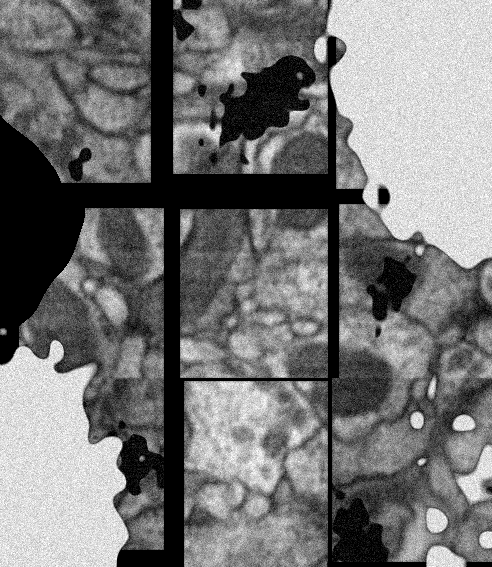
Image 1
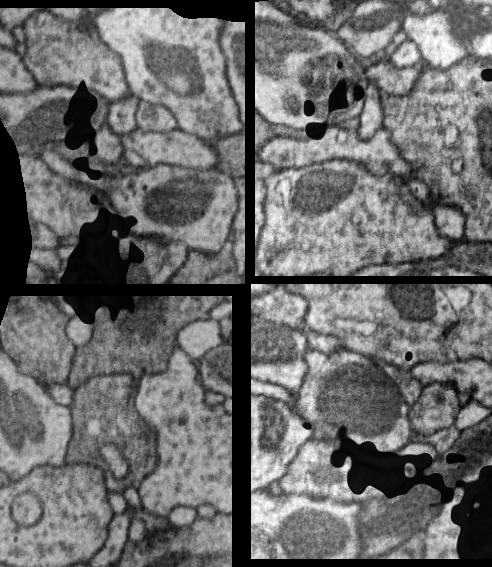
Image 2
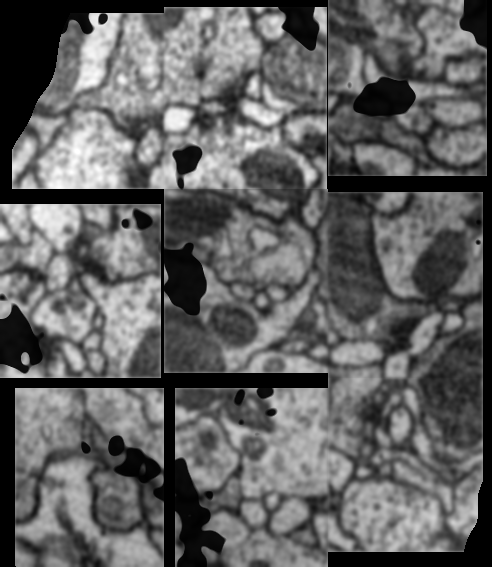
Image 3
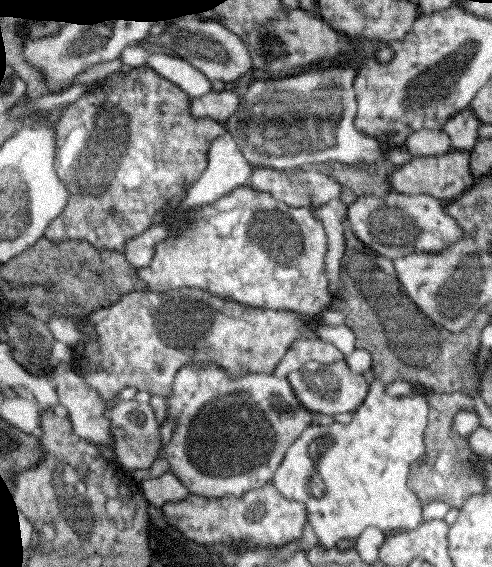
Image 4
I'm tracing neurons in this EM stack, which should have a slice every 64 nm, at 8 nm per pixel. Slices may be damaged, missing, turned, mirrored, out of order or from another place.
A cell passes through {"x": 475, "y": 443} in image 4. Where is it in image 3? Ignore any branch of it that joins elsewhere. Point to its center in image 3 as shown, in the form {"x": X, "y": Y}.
{"x": 400, "y": 425}

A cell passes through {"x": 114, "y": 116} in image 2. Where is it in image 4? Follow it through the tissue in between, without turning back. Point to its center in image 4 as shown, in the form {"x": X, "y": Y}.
{"x": 463, "y": 130}

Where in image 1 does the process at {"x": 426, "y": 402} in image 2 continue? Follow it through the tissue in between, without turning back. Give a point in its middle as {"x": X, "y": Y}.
{"x": 465, "y": 374}

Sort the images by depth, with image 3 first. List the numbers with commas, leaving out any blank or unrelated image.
3, 1, 4, 2

